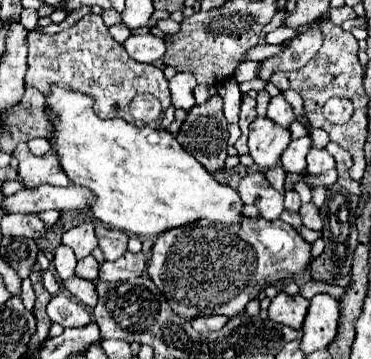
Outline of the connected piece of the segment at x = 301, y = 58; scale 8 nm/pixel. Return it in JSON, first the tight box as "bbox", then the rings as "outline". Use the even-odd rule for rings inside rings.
{"bbox":[259,23,323,79],"outline":[[[317,23],[315,27],[311,25],[303,35],[295,37],[293,43],[289,43],[289,47],[283,53],[279,53],[277,57],[265,59],[261,65],[259,79],[269,79],[277,71],[301,69],[305,63],[309,63],[309,59],[313,59],[313,55],[319,51],[321,45],[323,45],[323,33]]]}

